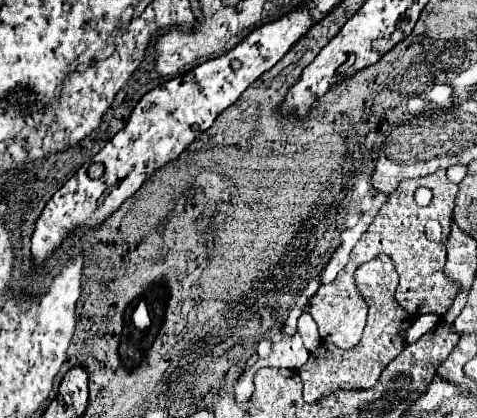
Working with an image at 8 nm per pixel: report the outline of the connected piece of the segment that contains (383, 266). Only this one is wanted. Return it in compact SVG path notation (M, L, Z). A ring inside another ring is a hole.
M376 256L362 264L354 274L356 288L360 296L368 302L368 324L364 328L362 340L352 350L340 350L334 344L320 344L308 362L298 370L304 384L304 400L316 402L340 388L370 388L376 384L380 372L402 352L404 340L400 332L410 326L410 316L394 300L398 286L398 272L394 272L394 262L390 256Z

